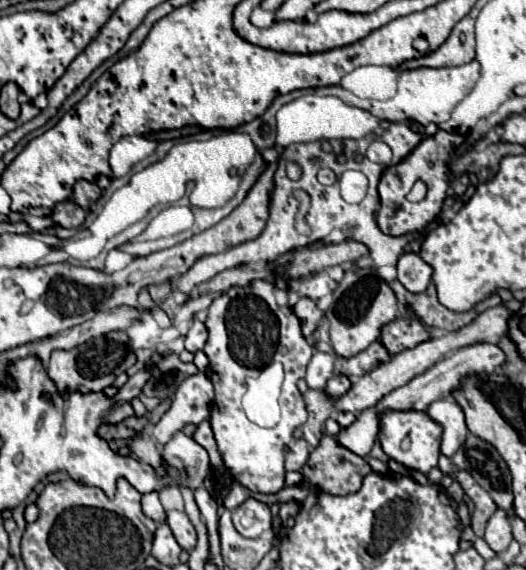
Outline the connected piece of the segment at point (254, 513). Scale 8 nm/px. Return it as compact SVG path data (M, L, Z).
M248 497L248 501L232 509L232 521L244 537L260 537L264 531L270 529L272 513L266 503Z

